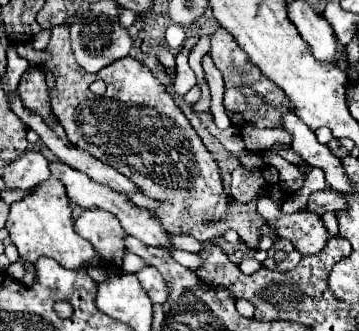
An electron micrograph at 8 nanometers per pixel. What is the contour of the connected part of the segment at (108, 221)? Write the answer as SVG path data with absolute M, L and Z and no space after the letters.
M99 208L85 210L79 220L75 220L75 232L93 244L101 260L121 268L123 254L127 250L123 244L125 232L113 214Z

